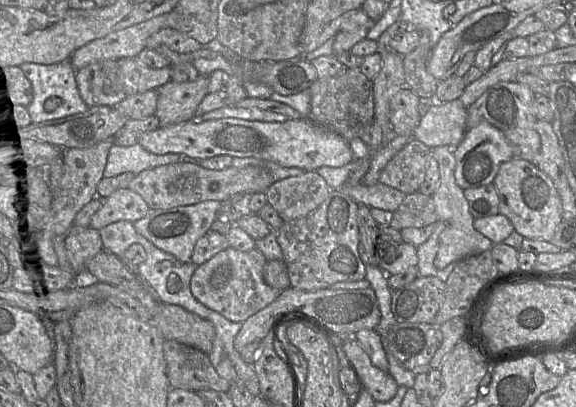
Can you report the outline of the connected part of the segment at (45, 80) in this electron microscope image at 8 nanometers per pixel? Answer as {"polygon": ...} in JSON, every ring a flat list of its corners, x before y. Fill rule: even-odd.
{"polygon":[[70,59,53,64,23,62,19,66,30,78,33,86,29,108,34,120,62,118,85,112,89,108,80,95,76,70],[54,96,62,99,62,103,55,110,47,111,45,101]]}

